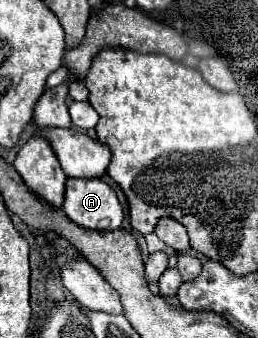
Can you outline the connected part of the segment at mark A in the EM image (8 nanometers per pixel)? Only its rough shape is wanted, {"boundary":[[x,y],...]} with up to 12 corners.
{"boundary":[[67,178],[63,210],[87,230],[117,230],[123,206],[101,178]]}

